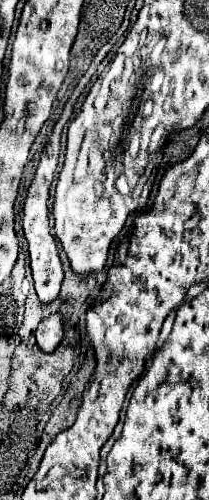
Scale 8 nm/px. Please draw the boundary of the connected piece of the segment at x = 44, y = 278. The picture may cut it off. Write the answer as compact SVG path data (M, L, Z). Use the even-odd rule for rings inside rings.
M79 81L77 87L73 89L69 101L65 103L65 109L59 117L59 121L55 123L53 127L53 133L49 137L49 143L47 147L43 149L41 153L41 161L37 165L37 171L35 171L35 177L29 185L29 191L27 191L27 199L25 199L25 207L23 207L23 233L29 241L29 255L31 255L31 269L33 269L33 279L35 279L35 289L37 289L37 295L43 303L51 303L57 295L59 295L59 287L61 287L61 281L63 281L63 269L61 269L61 259L59 259L59 253L57 245L55 245L55 239L51 235L51 228L49 224L49 209L47 209L47 201L49 201L49 191L51 183L53 183L53 173L58 164L60 143L61 143L61 129L65 127L65 123L69 121L71 113L73 113L73 105L75 101L83 91L87 83Z

